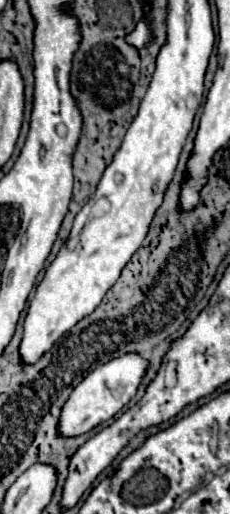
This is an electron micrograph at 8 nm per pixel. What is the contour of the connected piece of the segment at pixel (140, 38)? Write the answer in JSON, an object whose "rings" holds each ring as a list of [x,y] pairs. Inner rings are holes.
{"rings":[[[142,19],[142,23],[138,23],[138,27],[128,35],[128,43],[134,47],[146,47],[146,45],[150,45],[150,39],[152,39],[152,33],[148,29],[146,19]]]}

